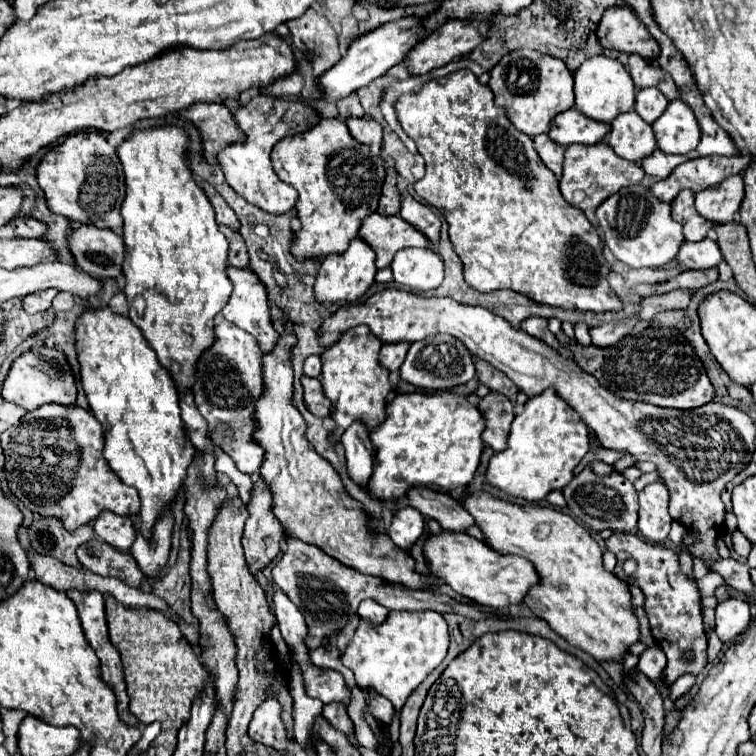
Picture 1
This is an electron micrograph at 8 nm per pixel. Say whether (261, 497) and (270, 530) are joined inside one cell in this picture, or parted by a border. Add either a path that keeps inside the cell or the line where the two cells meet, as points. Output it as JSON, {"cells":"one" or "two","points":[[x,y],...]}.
{"cells":"one","points":[[263,514]]}

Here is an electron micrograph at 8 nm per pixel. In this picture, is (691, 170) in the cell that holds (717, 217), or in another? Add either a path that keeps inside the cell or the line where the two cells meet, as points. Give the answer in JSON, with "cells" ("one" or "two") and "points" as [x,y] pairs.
{"cells":"two","points":[[695,194],[704,191],[704,189],[714,187],[718,183],[722,183],[726,177],[742,173]]}

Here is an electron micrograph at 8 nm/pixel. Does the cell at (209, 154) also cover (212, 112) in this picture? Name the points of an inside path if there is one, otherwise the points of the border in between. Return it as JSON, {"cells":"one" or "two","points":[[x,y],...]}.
{"cells":"one","points":[[217,143]]}

